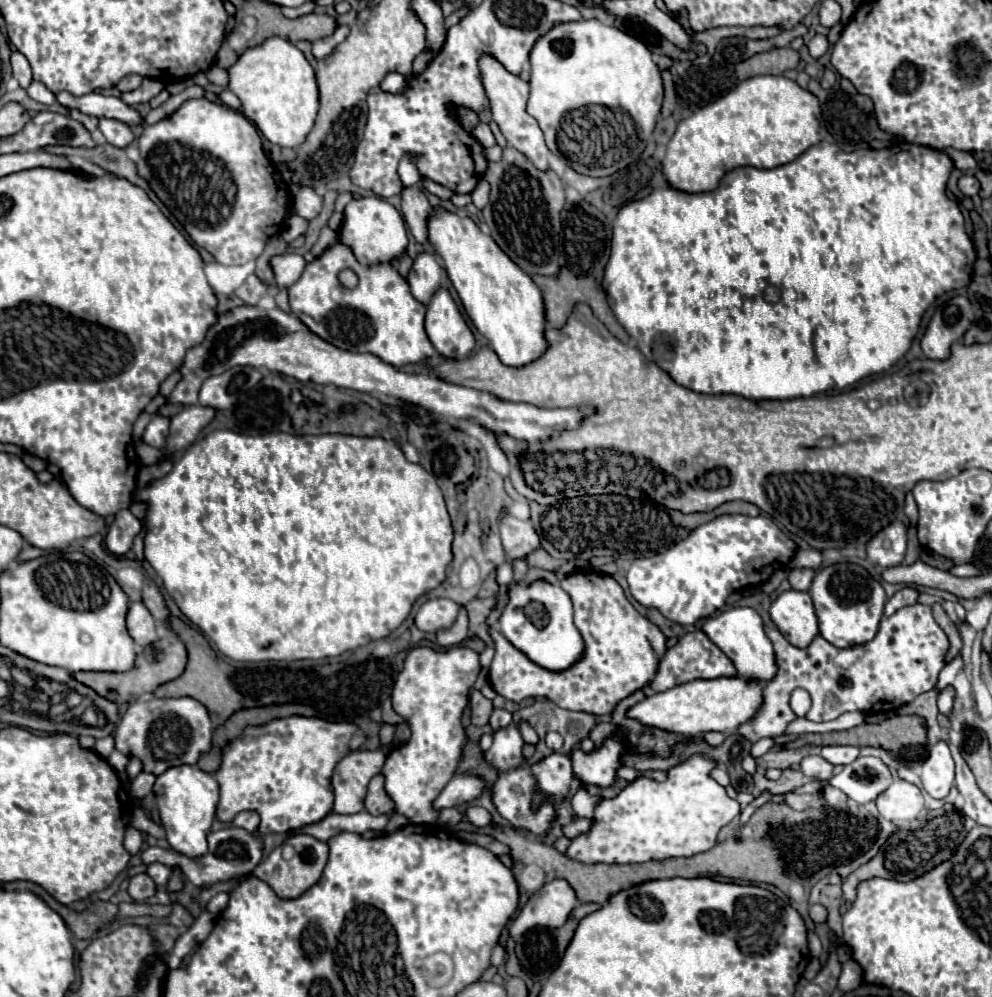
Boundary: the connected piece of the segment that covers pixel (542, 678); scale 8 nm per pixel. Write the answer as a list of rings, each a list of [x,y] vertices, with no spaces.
[[[591,571],[575,573],[565,577],[559,585],[569,593],[575,607],[575,625],[585,641],[583,659],[561,673],[541,669],[491,627],[495,657],[491,663],[489,681],[501,697],[517,703],[531,695],[547,697],[561,709],[569,711],[611,713],[621,699],[645,689],[653,681],[655,669],[665,655],[665,635],[657,625],[633,609],[621,585],[609,575],[601,577]]]

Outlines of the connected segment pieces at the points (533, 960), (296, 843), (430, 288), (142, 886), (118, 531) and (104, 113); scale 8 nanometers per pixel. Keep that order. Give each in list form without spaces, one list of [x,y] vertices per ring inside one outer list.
[[[581,903],[575,907],[567,923],[559,929],[547,929],[537,927],[531,929],[521,937],[517,943],[517,957],[521,963],[521,969],[533,979],[533,981],[545,981],[559,965],[569,941],[573,939],[573,933],[581,919],[585,919],[589,913],[597,911],[599,903]]]
[[[307,833],[291,835],[285,843],[295,849],[295,855],[289,861],[283,859],[283,855],[281,855],[283,847],[277,847],[263,863],[257,865],[257,869],[253,873],[261,881],[265,881],[277,893],[277,897],[281,897],[281,899],[297,899],[301,893],[305,893],[309,887],[313,887],[319,881],[319,877],[321,877],[321,873],[323,873],[323,869],[327,865],[329,845],[325,841],[315,839],[313,835],[307,835]]]
[[[423,251],[423,253],[415,259],[415,263],[413,263],[413,267],[411,267],[411,271],[409,271],[407,283],[409,283],[409,287],[411,287],[413,297],[415,297],[419,303],[429,305],[431,297],[433,297],[433,295],[439,291],[439,287],[441,287],[441,279],[443,279],[443,269],[439,267],[435,255],[429,253],[429,251]]]
[[[147,873],[135,875],[129,879],[127,893],[133,897],[133,901],[145,901],[155,895],[155,881]]]
[[[129,509],[119,511],[105,535],[107,551],[115,557],[123,557],[127,551],[133,549],[133,539],[137,537],[139,531],[141,531],[141,521]]]
[[[63,91],[57,95],[57,101],[69,109],[79,109],[81,113],[87,113],[93,117],[117,119],[121,123],[127,123],[129,127],[143,125],[141,113],[135,107],[125,105],[119,97],[105,97],[101,93],[87,93],[81,97],[75,97],[75,95]]]

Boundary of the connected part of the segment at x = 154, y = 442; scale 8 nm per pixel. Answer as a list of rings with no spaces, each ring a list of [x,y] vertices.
[[[157,413],[157,415],[153,415],[151,423],[147,425],[147,429],[143,433],[143,441],[151,447],[165,447],[167,433],[169,433],[169,419]]]

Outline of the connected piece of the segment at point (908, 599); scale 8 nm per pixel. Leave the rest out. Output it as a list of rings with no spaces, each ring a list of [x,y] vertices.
[[[905,587],[901,591],[897,591],[887,603],[885,603],[885,615],[893,615],[897,609],[901,607],[907,607],[907,605],[913,605],[917,603],[917,591],[911,589],[911,587]]]

